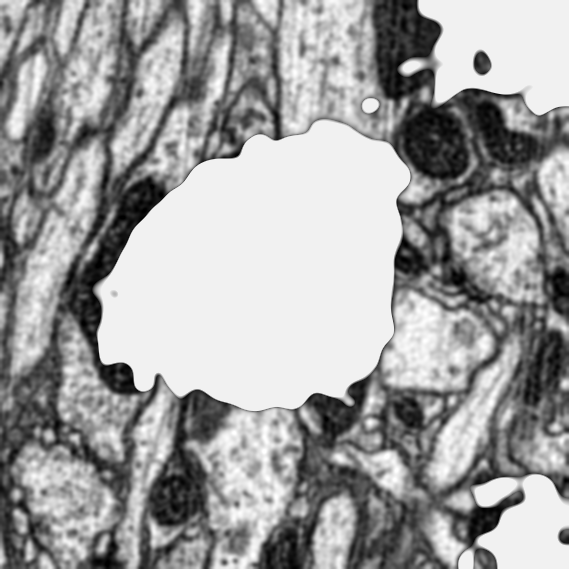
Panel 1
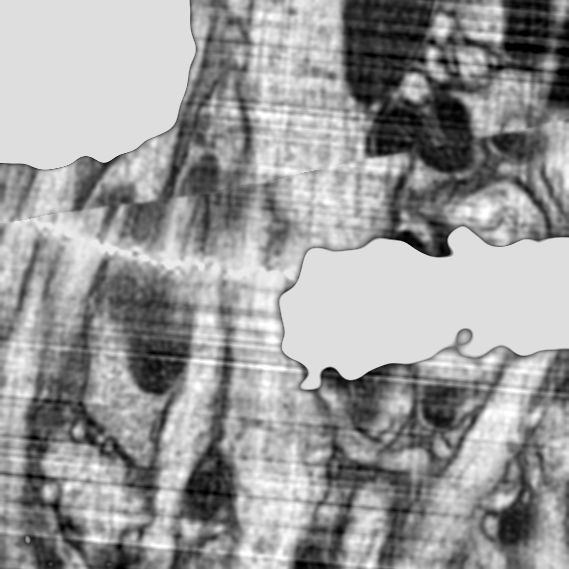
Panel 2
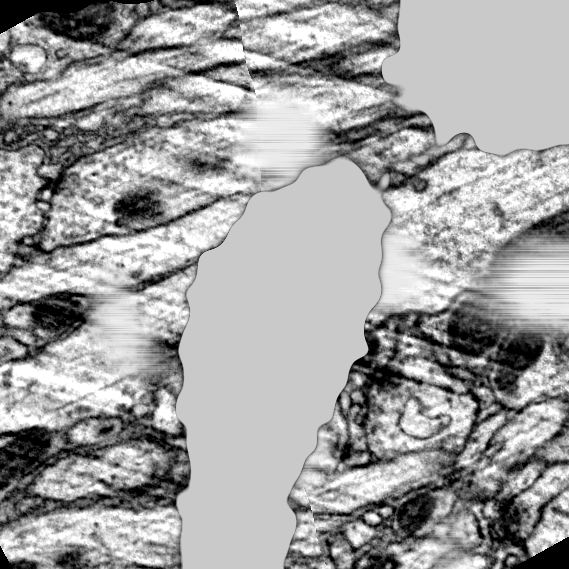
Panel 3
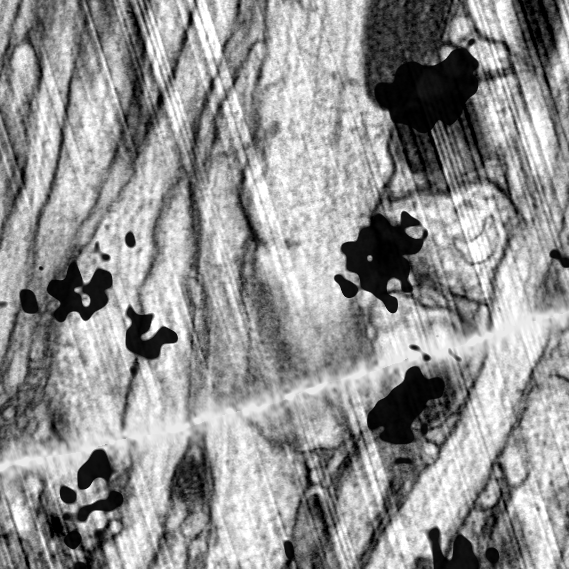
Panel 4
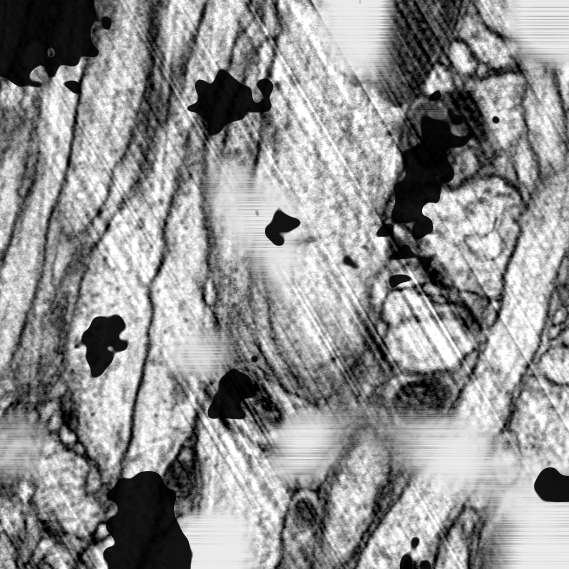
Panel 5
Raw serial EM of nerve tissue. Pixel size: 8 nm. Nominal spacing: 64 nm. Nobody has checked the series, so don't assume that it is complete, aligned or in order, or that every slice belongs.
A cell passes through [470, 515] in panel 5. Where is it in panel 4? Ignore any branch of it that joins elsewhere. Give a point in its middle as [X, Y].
[478, 518]

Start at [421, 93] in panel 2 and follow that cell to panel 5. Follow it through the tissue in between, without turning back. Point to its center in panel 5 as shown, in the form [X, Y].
[439, 82]

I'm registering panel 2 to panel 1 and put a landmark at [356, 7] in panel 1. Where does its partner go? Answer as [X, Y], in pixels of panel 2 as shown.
[327, 8]

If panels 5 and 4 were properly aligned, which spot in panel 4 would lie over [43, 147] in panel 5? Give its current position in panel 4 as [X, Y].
[32, 150]

